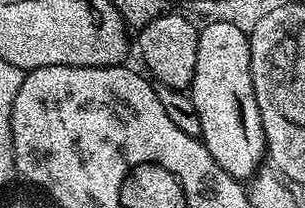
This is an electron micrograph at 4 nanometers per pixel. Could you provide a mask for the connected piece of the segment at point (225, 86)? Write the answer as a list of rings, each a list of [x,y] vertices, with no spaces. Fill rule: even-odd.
[[[216,20],[198,32],[196,69],[188,94],[200,117],[202,143],[212,153],[216,165],[239,181],[246,181],[259,170],[258,162],[266,155],[264,125],[252,89],[250,37],[235,25]]]

